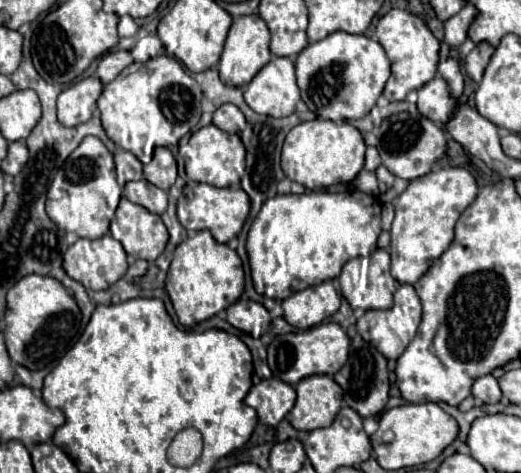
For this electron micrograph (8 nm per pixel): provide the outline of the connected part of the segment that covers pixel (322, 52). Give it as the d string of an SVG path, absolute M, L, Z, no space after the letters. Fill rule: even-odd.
M333 32L327 38L309 44L295 60L297 84L303 102L321 118L327 120L357 120L371 112L391 76L389 58L383 46L367 36Z

